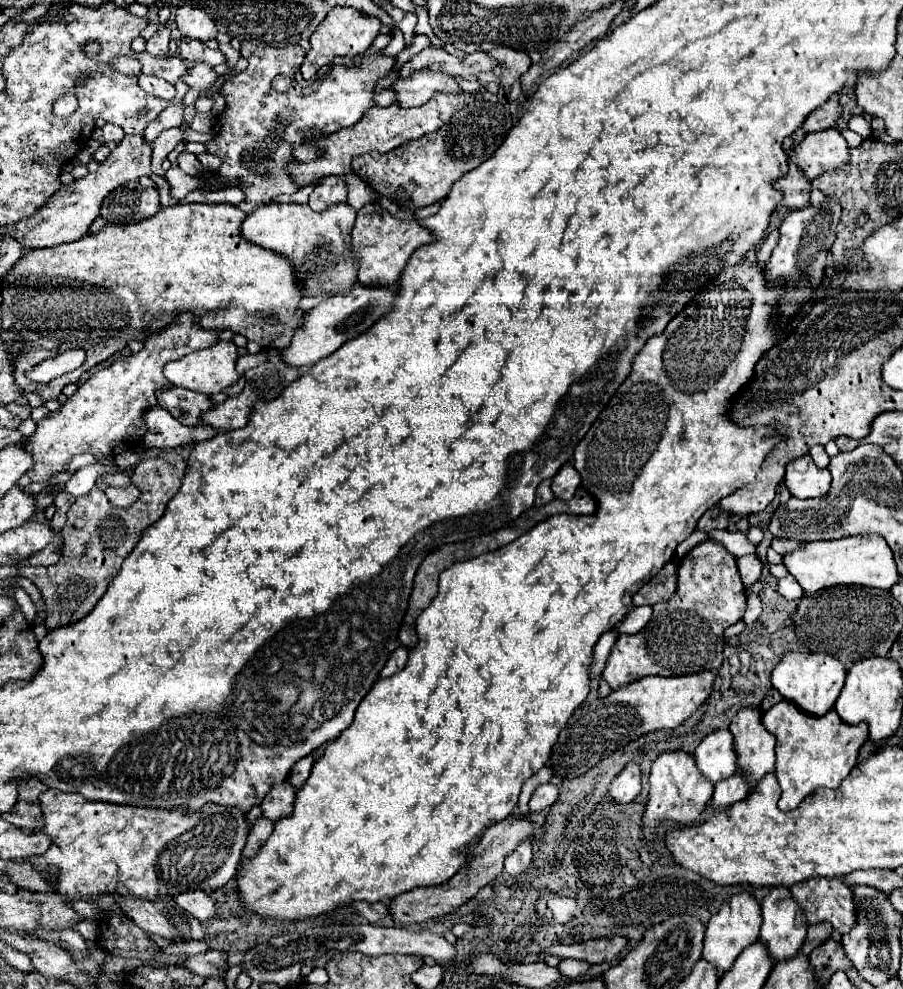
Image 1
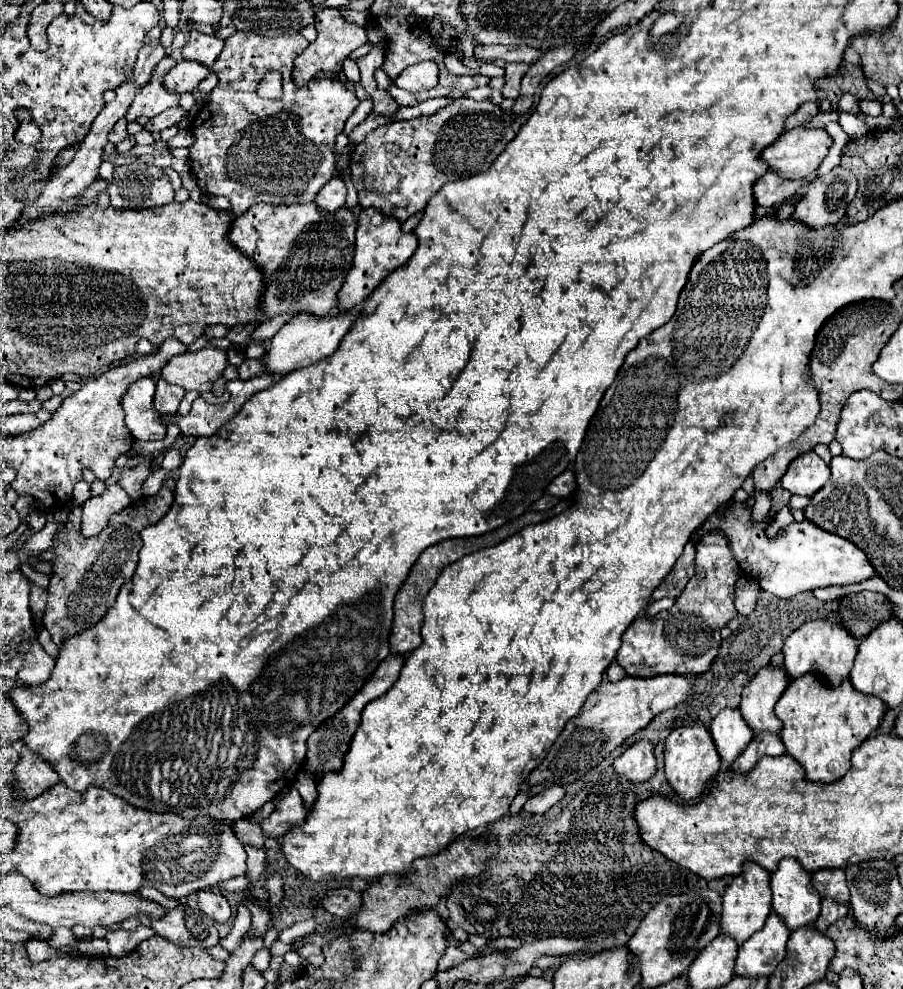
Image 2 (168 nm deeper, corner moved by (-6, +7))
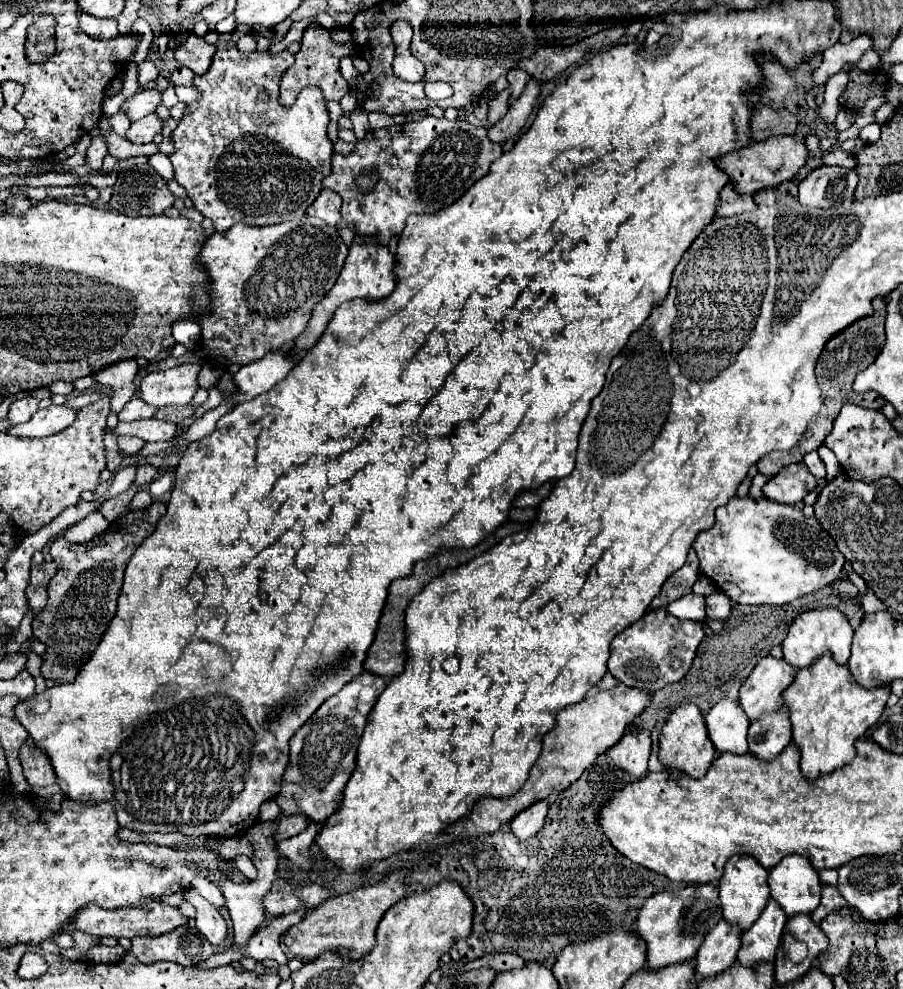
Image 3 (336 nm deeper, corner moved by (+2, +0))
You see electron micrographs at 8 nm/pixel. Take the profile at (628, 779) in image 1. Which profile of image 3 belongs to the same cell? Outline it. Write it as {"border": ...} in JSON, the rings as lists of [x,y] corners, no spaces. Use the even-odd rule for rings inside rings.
{"border":[[[626,730],[618,744],[608,750],[608,756],[616,766],[630,772],[634,778],[642,778],[648,772],[648,756],[650,756],[650,732],[648,730]]]}

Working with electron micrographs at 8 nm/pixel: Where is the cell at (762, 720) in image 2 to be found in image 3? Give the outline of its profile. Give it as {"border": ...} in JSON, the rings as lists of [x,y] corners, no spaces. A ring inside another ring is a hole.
{"border":[[[774,656],[762,658],[740,688],[740,704],[750,720],[782,704],[782,692],[794,682],[796,668]]]}

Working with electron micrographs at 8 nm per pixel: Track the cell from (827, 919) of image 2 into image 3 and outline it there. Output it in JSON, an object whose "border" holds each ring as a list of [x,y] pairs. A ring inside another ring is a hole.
{"border":[[[822,884],[822,902],[820,906],[816,908],[816,912],[812,912],[812,920],[816,924],[820,924],[830,912],[834,910],[840,910],[844,906],[844,898],[838,894],[838,888],[836,886],[824,886]]]}

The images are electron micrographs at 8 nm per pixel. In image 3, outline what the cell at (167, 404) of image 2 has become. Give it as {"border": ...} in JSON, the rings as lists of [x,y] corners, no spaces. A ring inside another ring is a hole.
{"border":[[[132,398],[126,408],[118,414],[118,420],[122,422],[134,422],[134,420],[144,420],[144,418],[152,418],[156,414],[156,408],[148,406],[144,400],[140,398]]]}

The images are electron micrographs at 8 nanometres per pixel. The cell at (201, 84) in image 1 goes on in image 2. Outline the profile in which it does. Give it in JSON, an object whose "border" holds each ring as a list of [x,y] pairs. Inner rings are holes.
{"border":[[[180,61],[170,73],[164,77],[164,85],[174,93],[186,93],[194,91],[200,81],[208,77],[208,67],[192,61]]]}

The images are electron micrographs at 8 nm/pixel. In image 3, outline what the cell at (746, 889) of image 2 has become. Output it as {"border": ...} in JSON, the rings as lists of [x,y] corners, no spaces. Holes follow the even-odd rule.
{"border":[[[736,854],[726,862],[724,876],[720,878],[720,900],[722,900],[722,910],[724,918],[742,930],[750,928],[754,920],[762,914],[770,900],[770,888],[768,888],[768,870],[756,862],[754,856],[748,854]]]}

